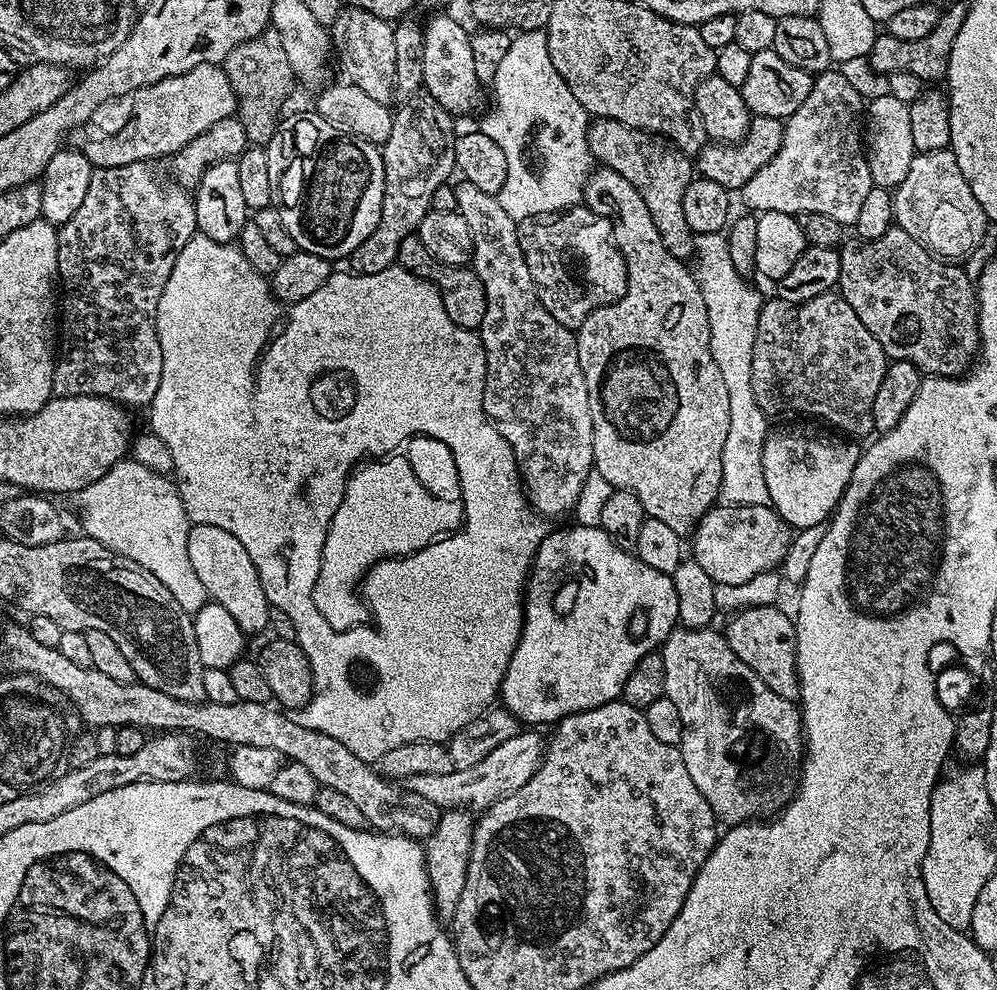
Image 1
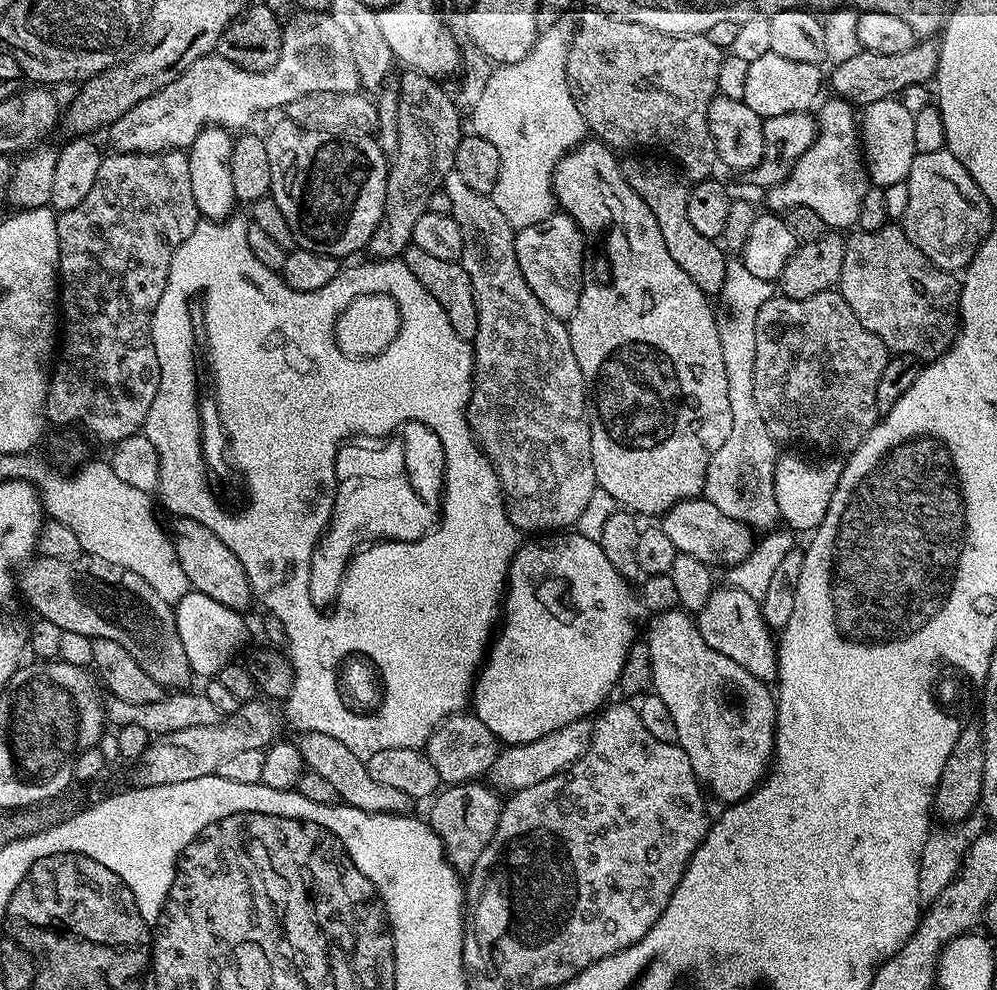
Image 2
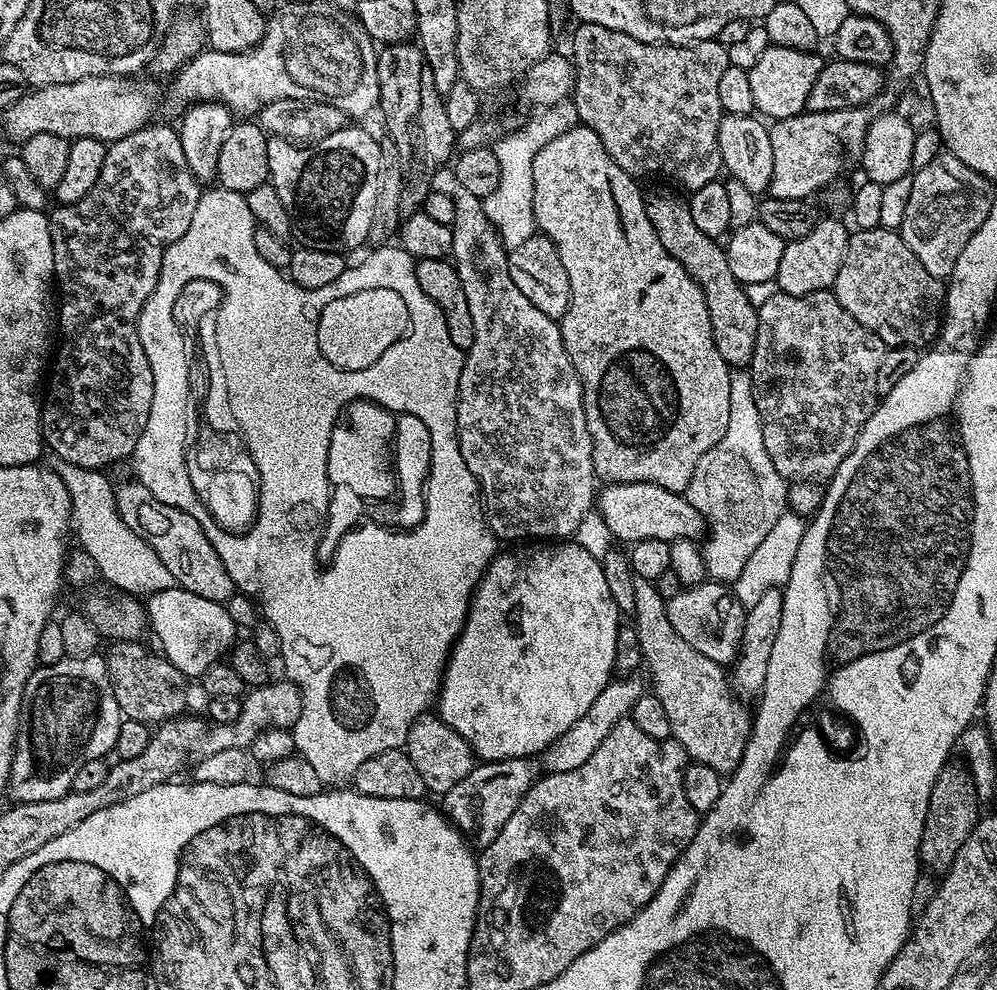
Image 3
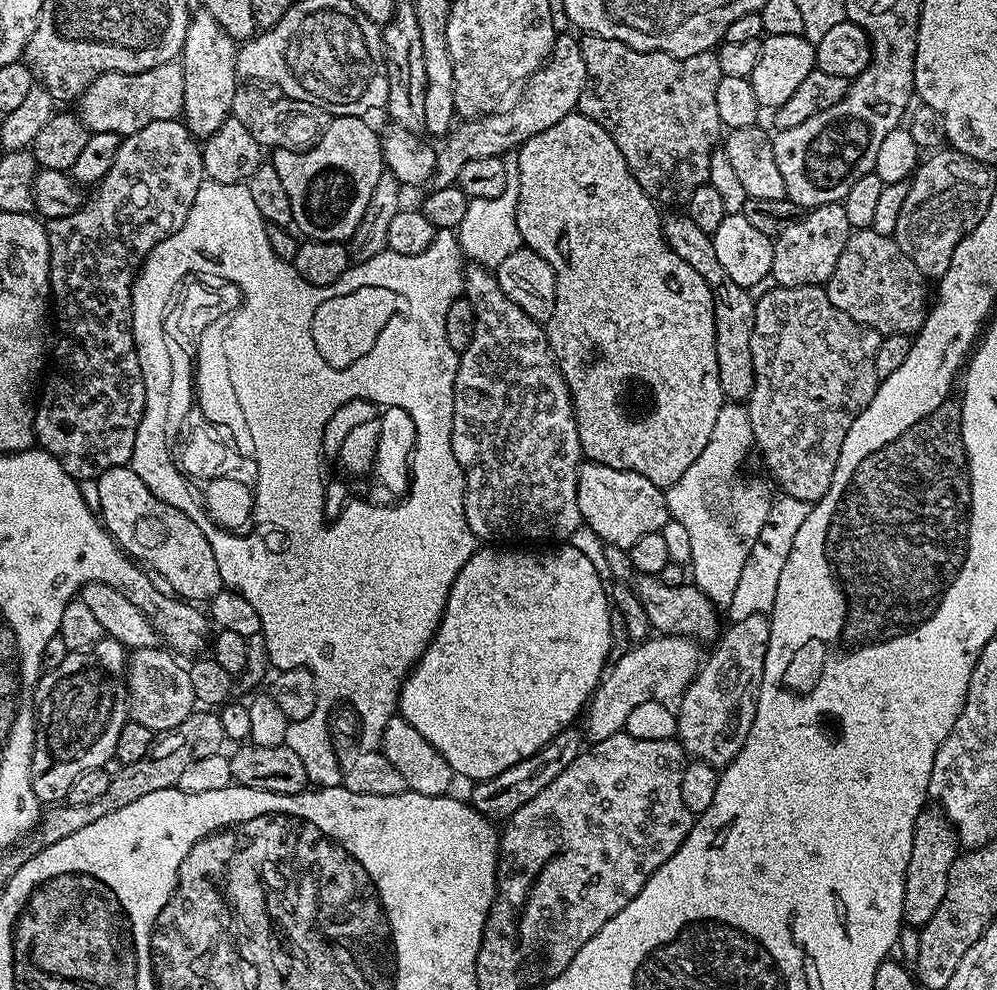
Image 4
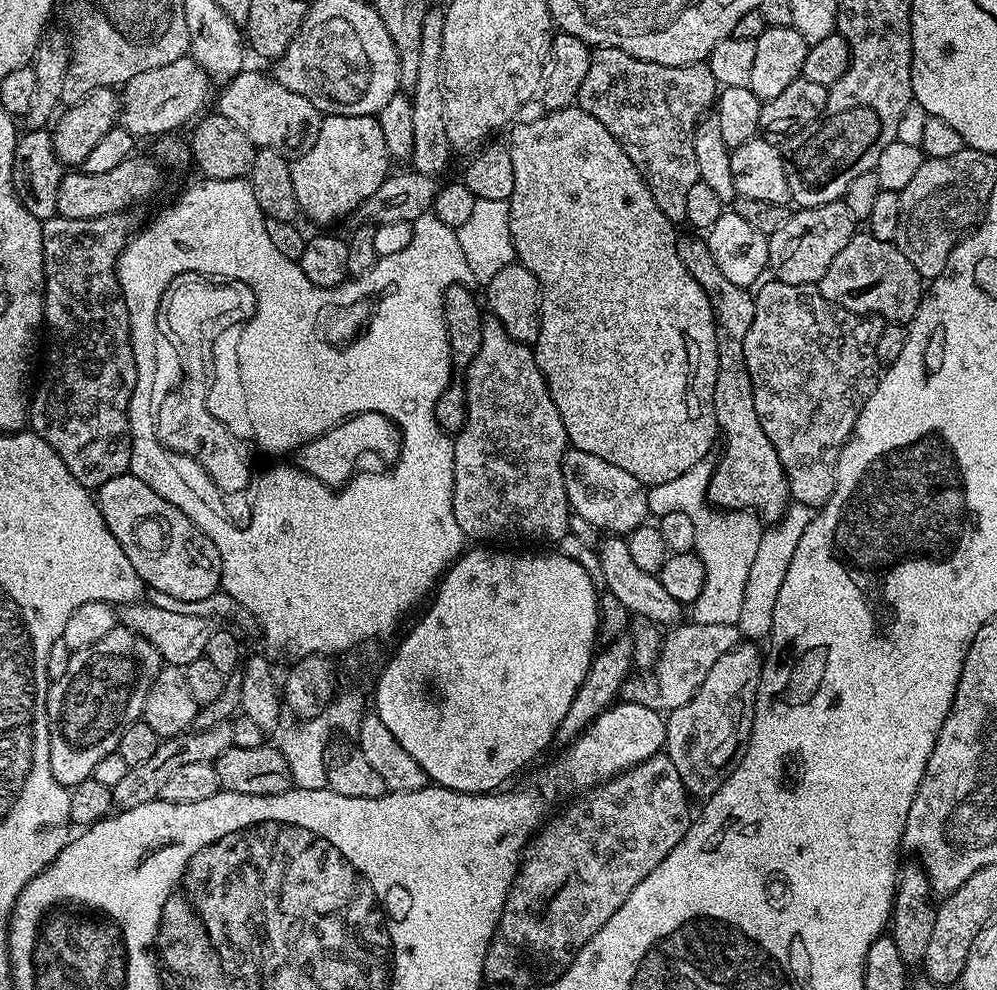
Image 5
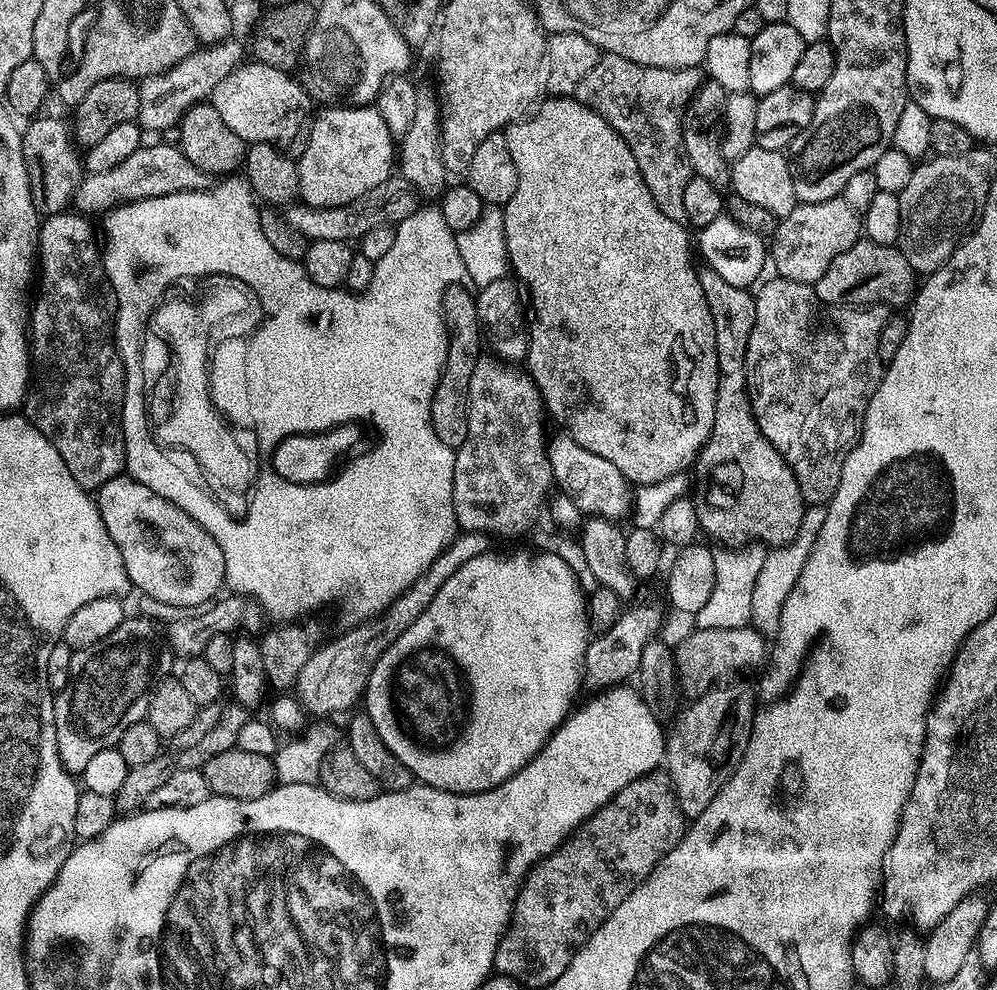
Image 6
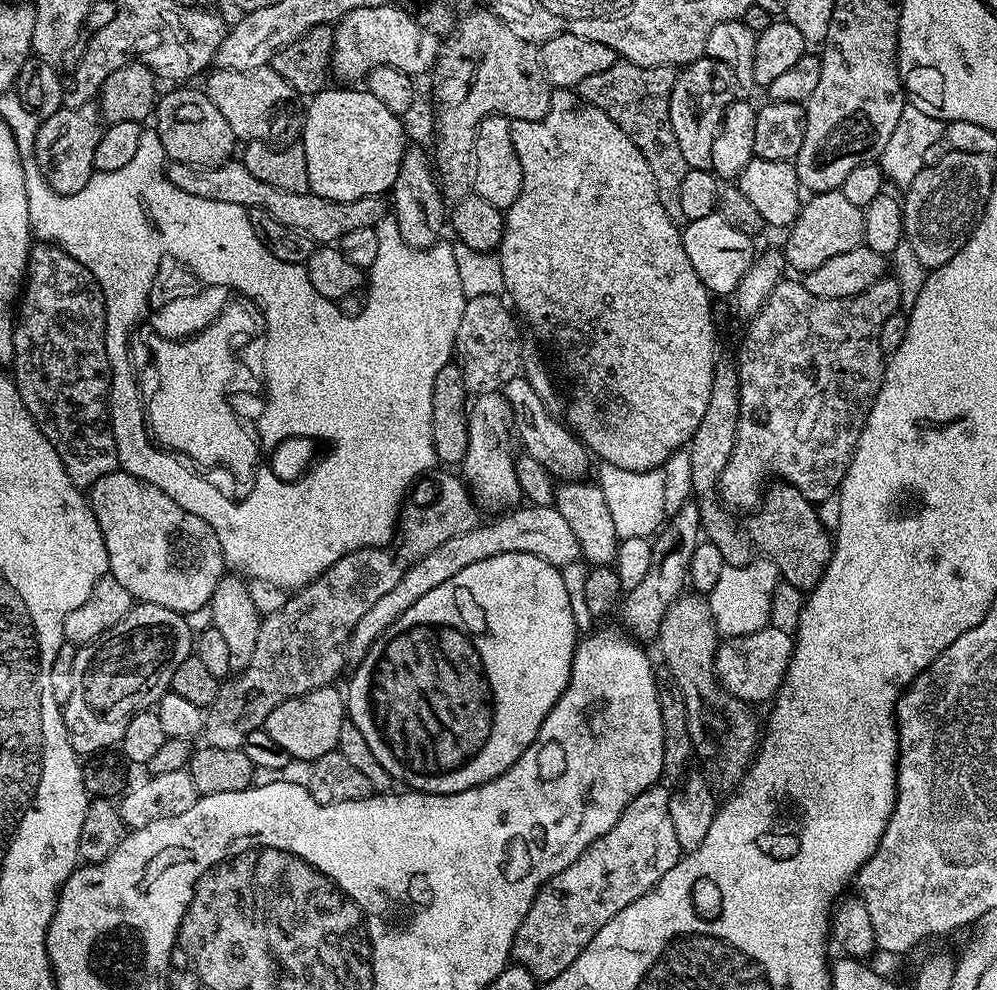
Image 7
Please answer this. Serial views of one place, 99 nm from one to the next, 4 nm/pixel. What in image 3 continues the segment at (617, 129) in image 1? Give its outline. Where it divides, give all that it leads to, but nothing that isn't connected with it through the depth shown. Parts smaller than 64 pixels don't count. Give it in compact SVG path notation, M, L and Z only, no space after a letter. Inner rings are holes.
M649 195L646 200L646 214L650 218L650 226L654 226L654 234L658 234L658 242L666 246L666 254L670 254L674 262L681 264L686 274L690 274L690 278L694 278L694 282L702 290L706 298L706 310L710 310L710 326L714 334L714 346L718 346L718 354L722 354L724 361L733 369L747 369L752 363L754 342L758 338L758 308L750 302L745 285L740 284L738 278L734 278L721 241L717 237L707 236L702 234L702 230L698 230L694 218L690 215L687 199Z

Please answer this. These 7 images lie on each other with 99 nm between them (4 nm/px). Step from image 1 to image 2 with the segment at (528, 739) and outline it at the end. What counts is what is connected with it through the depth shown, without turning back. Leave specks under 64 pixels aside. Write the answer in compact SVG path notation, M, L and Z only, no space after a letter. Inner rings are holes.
M591 719L575 720L570 726L562 726L562 730L554 730L554 734L534 738L534 742L505 747L492 764L491 787L504 794L521 792L530 786L538 786L538 782L546 782L546 778L554 778L554 774L565 772L587 750L593 727Z

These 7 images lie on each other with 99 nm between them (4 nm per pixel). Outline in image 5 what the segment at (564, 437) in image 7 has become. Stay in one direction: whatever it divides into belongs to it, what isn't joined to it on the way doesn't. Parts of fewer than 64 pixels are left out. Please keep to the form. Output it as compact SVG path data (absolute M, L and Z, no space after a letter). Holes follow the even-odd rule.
M569 450L564 454L564 485L566 486L566 494L568 495L568 506L572 509L573 513L581 515L582 518L586 518L587 522L590 522L604 534L627 534L640 527L649 519L650 513L648 510L648 493L646 486L641 480L636 480L634 474L626 474L626 470L621 470L620 467L614 466L614 462L606 462L606 458L598 458L594 454L586 454L585 452L577 452L575 450Z

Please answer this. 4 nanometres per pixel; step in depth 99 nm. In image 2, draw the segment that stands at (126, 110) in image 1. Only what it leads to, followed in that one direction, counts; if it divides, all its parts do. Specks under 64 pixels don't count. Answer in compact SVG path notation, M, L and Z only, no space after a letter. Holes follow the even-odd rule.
M293 11L293 16L286 20L280 37L282 46L274 66L263 72L251 72L249 68L240 68L226 58L209 54L198 58L198 62L180 73L167 84L162 86L150 98L138 102L122 118L118 118L110 125L112 132L112 148L117 152L170 152L186 150L194 142L203 128L215 126L229 130L244 130L248 123L259 112L272 112L275 108L287 109L294 98L302 98L306 94L329 92L330 94L350 94L361 91L358 78L358 66L354 66L354 54L350 51L350 38L338 27L338 22L328 11L302 12Z

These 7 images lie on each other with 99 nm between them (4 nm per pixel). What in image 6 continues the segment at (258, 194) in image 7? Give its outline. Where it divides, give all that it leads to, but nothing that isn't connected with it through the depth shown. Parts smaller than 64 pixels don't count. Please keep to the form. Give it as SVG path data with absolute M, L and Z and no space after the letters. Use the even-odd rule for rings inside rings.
M145 143L138 150L134 150L134 154L126 158L126 162L114 166L114 170L106 170L106 174L85 175L76 191L74 204L80 208L110 210L117 204L130 200L145 200L183 192L206 192L213 184L213 177L198 170L198 166L194 166L194 162L190 162L190 158L186 158L184 151L175 143ZM393 174L386 182L374 186L374 190L366 190L362 198L354 198L354 202L346 202L342 206L310 206L303 202L293 202L283 209L282 214L298 234L302 234L310 242L358 242L369 230L377 226L395 226L401 224L418 207L418 197L403 176Z

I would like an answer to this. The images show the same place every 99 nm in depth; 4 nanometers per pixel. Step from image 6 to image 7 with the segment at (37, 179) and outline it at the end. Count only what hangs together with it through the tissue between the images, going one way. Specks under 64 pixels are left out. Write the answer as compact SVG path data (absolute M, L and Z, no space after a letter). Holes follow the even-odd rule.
M95 103L83 104L81 108L58 109L54 114L43 117L40 121L40 129L36 135L36 151L34 153L36 164L44 172L44 178L58 195L78 194L86 182L90 182L94 171L94 150L102 138L105 121L100 115L99 107Z

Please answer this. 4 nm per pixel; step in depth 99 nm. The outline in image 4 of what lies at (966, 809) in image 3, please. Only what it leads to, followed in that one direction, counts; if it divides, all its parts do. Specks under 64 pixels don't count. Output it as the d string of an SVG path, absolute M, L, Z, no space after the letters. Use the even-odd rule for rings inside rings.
M925 810L916 819L914 830L914 846L910 846L910 862L906 866L906 894L904 895L904 924L909 929L923 928L930 918L934 918L934 910L946 898L946 886L950 878L952 863L958 855L956 829L939 810Z

